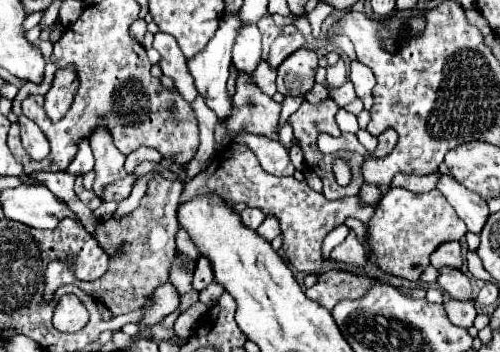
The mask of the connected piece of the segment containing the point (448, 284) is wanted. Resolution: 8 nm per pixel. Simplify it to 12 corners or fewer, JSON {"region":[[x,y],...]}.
{"region":[[441,270],[437,284],[459,302],[473,300],[467,274]]}

